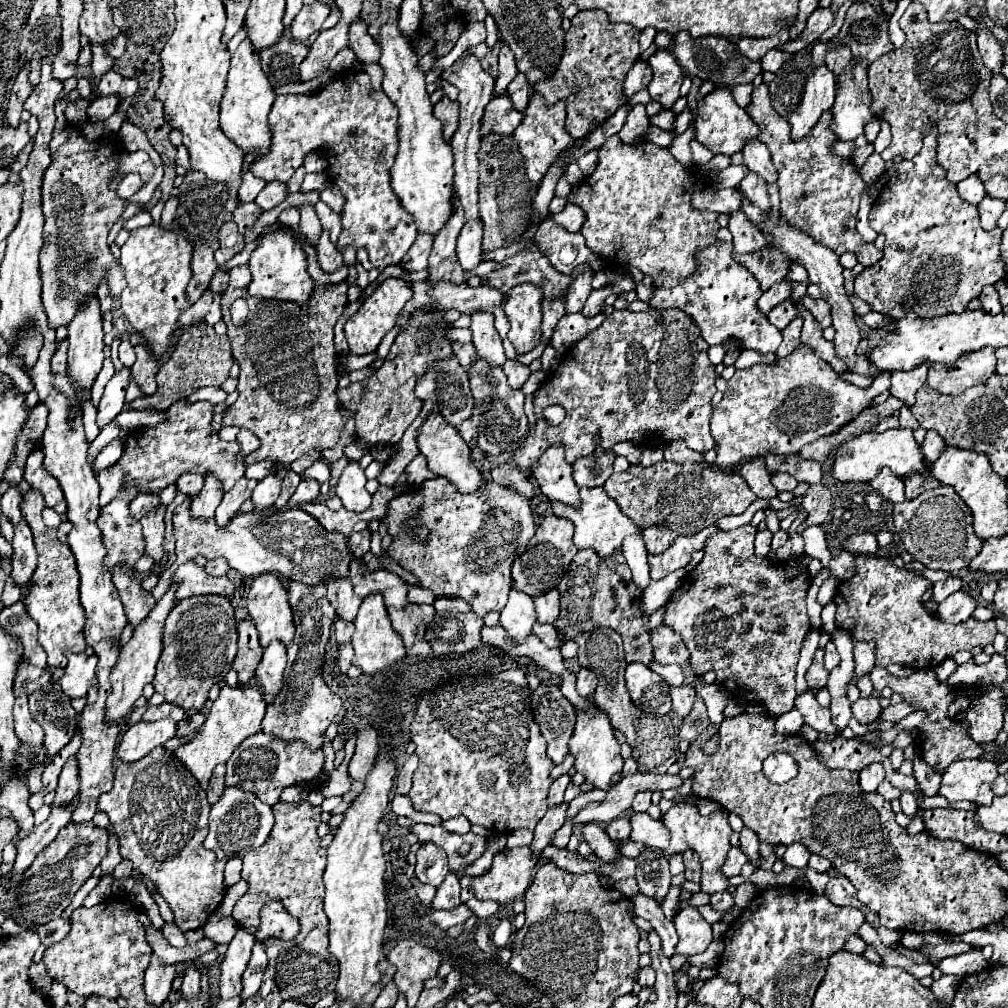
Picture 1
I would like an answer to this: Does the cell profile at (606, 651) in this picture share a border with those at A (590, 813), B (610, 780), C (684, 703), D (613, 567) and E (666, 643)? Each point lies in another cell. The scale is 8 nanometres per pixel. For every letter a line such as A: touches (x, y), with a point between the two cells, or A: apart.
A: touches (652, 773)
B: touches (607, 716)
C: touches (674, 717)
D: touches (610, 629)
E: apart

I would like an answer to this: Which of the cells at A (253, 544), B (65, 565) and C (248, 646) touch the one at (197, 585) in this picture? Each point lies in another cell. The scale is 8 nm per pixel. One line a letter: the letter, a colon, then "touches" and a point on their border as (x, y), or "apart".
A: touches (177, 568)
B: apart
C: apart

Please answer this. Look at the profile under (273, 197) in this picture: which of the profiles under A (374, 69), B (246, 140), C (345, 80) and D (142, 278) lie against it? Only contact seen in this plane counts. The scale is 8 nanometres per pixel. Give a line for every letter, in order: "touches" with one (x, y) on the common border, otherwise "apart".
A: apart
B: apart
C: touches (277, 179)
D: apart

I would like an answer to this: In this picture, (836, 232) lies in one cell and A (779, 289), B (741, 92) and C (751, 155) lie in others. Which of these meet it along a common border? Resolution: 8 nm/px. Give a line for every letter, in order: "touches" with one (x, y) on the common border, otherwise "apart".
A: apart
B: touches (750, 97)
C: touches (770, 157)

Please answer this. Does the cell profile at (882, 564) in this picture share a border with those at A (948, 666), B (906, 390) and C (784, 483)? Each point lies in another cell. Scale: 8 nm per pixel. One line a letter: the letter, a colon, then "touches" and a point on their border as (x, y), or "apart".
A: touches (941, 662)
B: apart
C: apart

